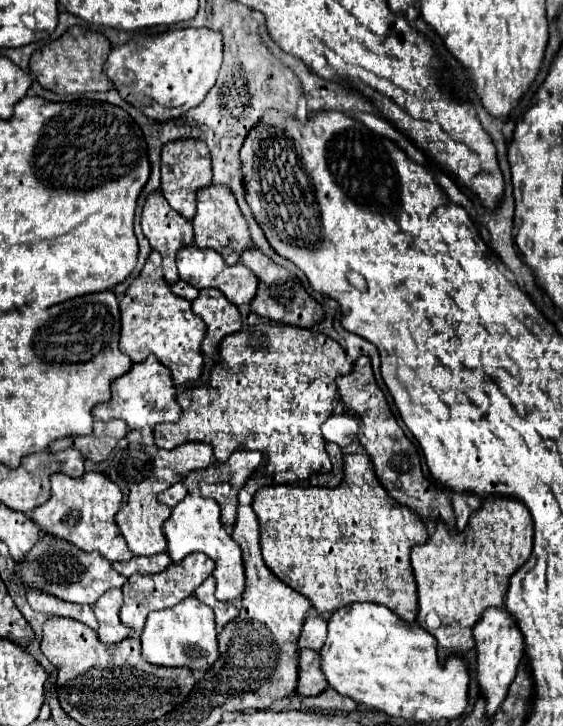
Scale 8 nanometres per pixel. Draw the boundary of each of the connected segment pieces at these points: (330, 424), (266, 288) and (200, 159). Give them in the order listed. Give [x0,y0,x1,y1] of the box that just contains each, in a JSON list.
[[322,412,360,448],[242,246,324,328],[162,138,212,220]]

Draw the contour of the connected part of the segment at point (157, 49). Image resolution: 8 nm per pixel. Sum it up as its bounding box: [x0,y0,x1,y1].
[104,28,222,122]

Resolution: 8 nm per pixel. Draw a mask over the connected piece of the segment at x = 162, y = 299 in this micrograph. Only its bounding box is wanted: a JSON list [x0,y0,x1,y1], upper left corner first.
[120,250,206,384]

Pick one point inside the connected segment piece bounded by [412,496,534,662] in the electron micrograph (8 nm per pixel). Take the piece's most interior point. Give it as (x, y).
(459, 575)

